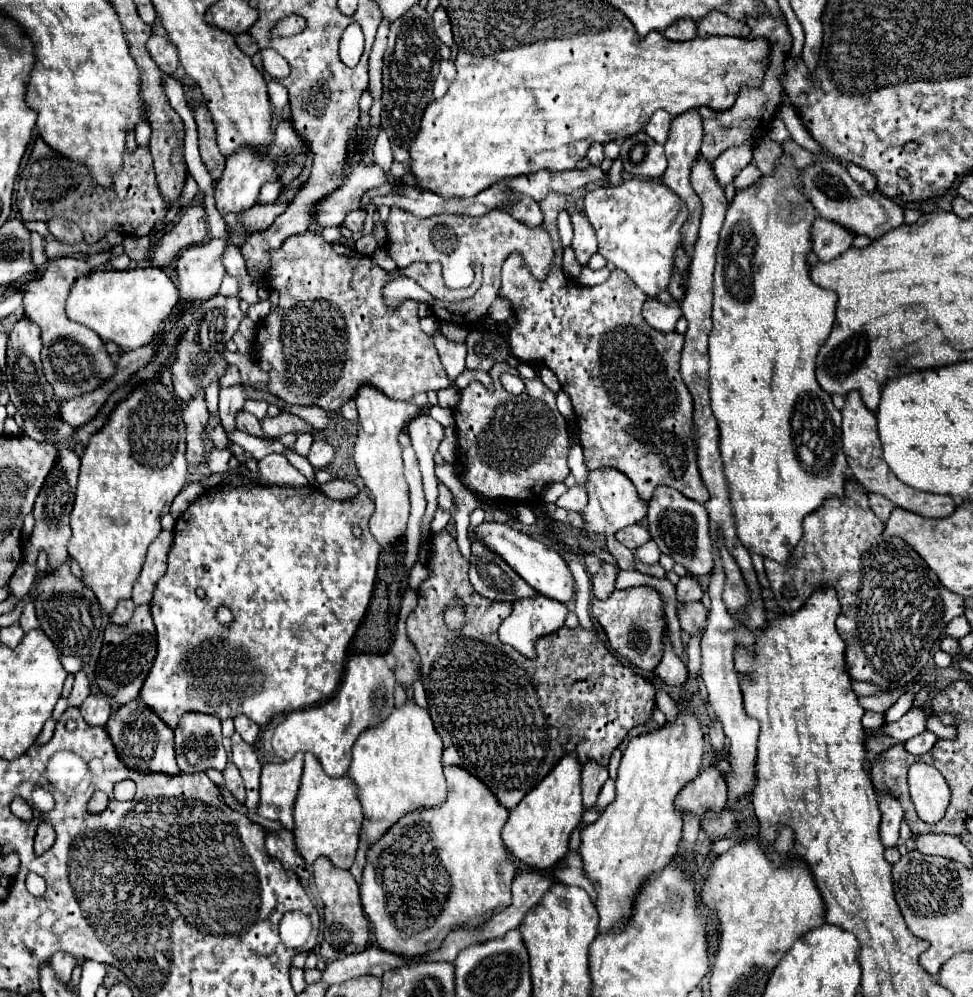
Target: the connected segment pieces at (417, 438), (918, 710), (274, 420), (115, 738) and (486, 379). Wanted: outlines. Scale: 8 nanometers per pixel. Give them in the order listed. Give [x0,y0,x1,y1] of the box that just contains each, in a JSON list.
[[406,415,444,529],[866,707,928,743],[260,413,314,437],[108,701,180,775],[455,369,493,389]]

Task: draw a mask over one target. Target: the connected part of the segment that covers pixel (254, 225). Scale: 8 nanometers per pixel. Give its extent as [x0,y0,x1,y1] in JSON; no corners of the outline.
[244,171,306,233]

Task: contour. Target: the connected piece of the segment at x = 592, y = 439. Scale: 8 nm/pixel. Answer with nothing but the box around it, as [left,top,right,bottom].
[500,191,708,503]

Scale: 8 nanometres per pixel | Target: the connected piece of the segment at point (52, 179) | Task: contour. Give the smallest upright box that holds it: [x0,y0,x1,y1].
[18,139,168,245]

